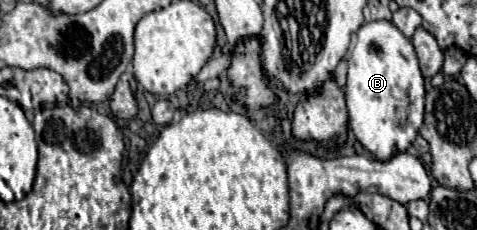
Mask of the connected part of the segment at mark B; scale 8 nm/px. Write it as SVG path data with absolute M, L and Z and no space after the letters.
M387 20L367 22L357 32L357 42L347 54L347 112L355 138L377 160L407 152L419 136L425 114L425 84L411 40Z

